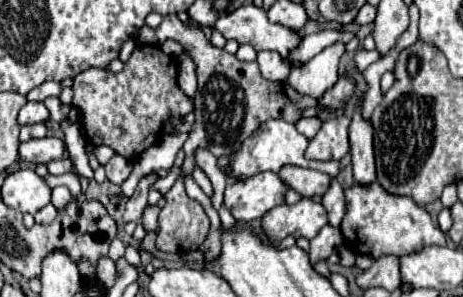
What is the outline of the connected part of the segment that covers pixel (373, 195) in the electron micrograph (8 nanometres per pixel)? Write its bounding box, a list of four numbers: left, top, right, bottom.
[340,181,446,259]

